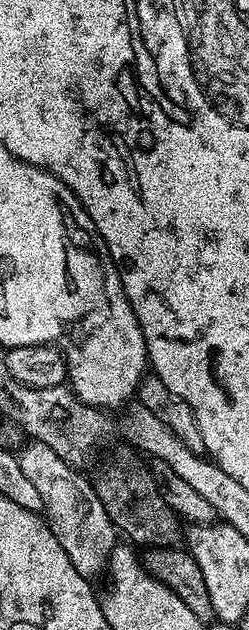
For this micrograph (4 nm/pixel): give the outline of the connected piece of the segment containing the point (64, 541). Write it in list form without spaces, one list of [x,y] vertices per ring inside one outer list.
[[[34,441],[29,445],[18,452],[19,464],[37,493],[41,493],[42,514],[57,546],[69,553],[69,561],[73,561],[73,569],[77,569],[77,573],[88,577],[96,577],[102,571],[104,574],[111,553],[117,546],[117,532],[109,513],[105,513],[105,505],[98,499],[92,484],[87,479],[83,480],[76,468],[61,461],[49,445]]]

